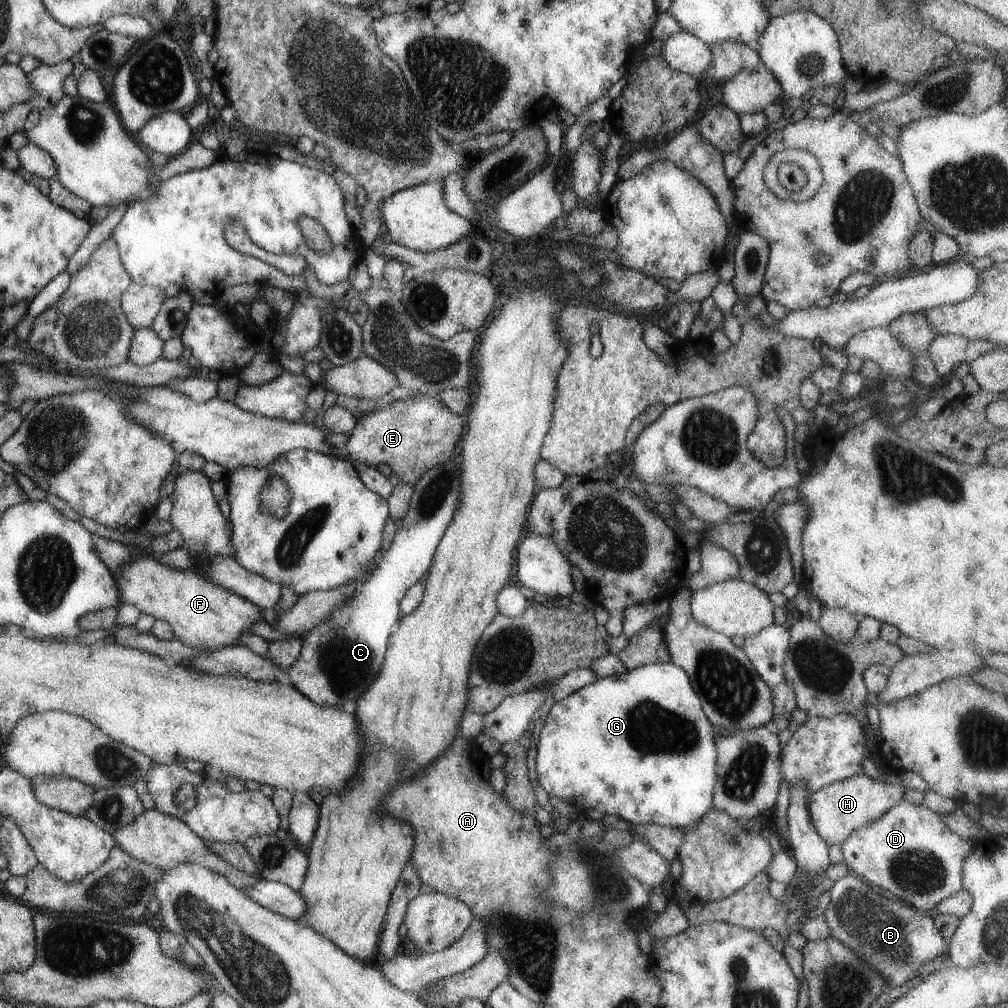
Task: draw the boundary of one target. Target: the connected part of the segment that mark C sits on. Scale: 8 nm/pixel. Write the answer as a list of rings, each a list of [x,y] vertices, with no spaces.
[[[461,454],[452,455],[432,467],[415,482],[410,512],[404,517],[402,528],[394,534],[390,549],[383,552],[374,574],[368,580],[362,579],[352,598],[333,610],[331,620],[321,622],[301,636],[303,647],[299,659],[288,672],[291,685],[308,700],[324,706],[344,706],[348,700],[356,700],[378,676],[390,636],[398,628],[402,617],[400,601],[414,583],[426,576],[433,563],[436,546],[458,508],[461,488],[458,482],[454,484],[454,462],[458,478]]]

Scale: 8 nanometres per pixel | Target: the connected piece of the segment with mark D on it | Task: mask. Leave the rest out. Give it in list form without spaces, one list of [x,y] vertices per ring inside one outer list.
[[[900,799],[900,802],[875,821],[852,832],[841,844],[841,849],[848,868],[875,889],[892,898],[900,899],[921,912],[933,913],[939,902],[963,888],[962,865],[973,849],[973,841],[954,834],[938,814],[924,803],[912,804]]]

